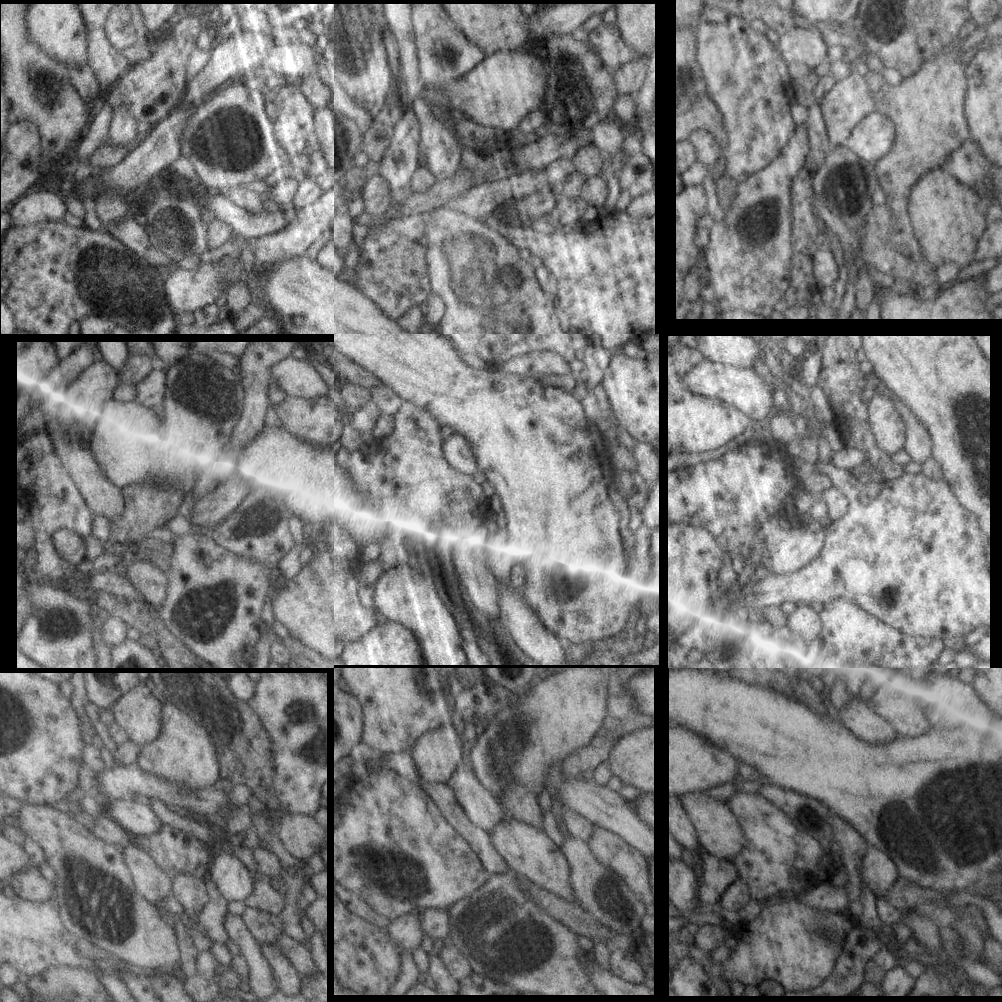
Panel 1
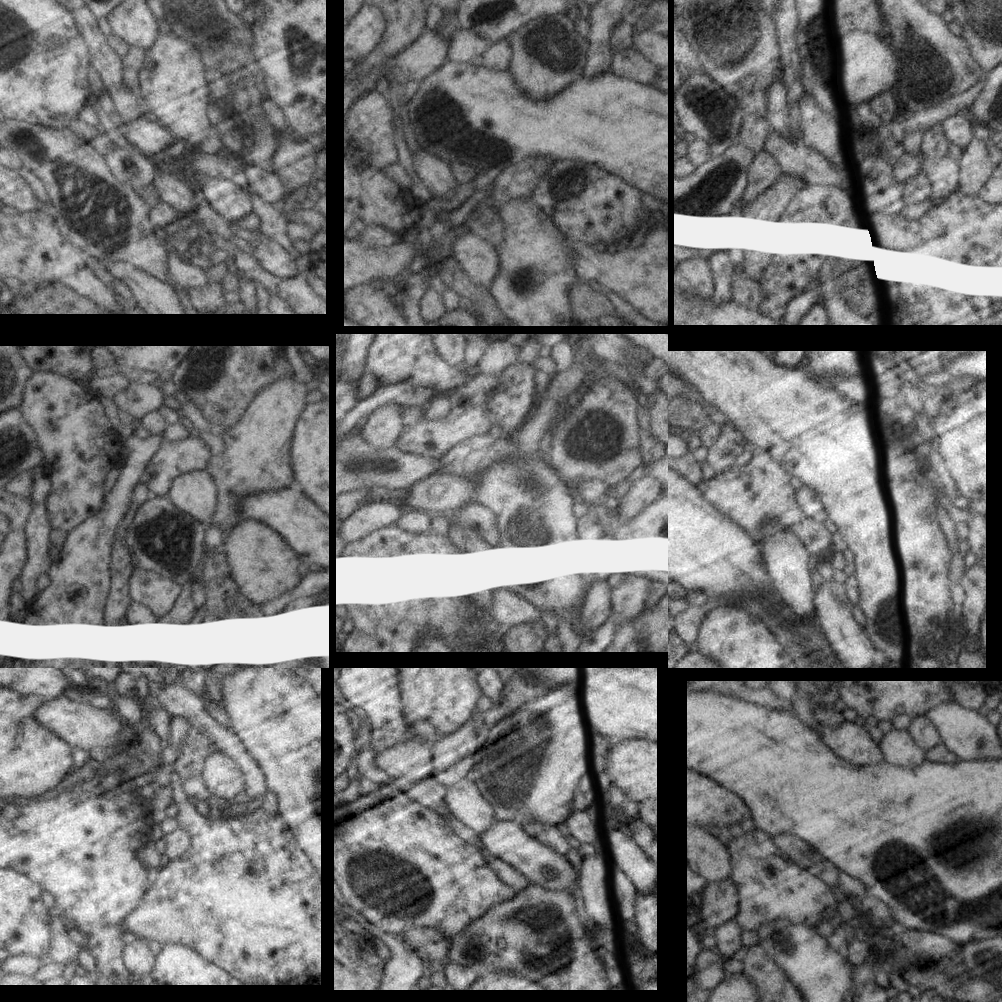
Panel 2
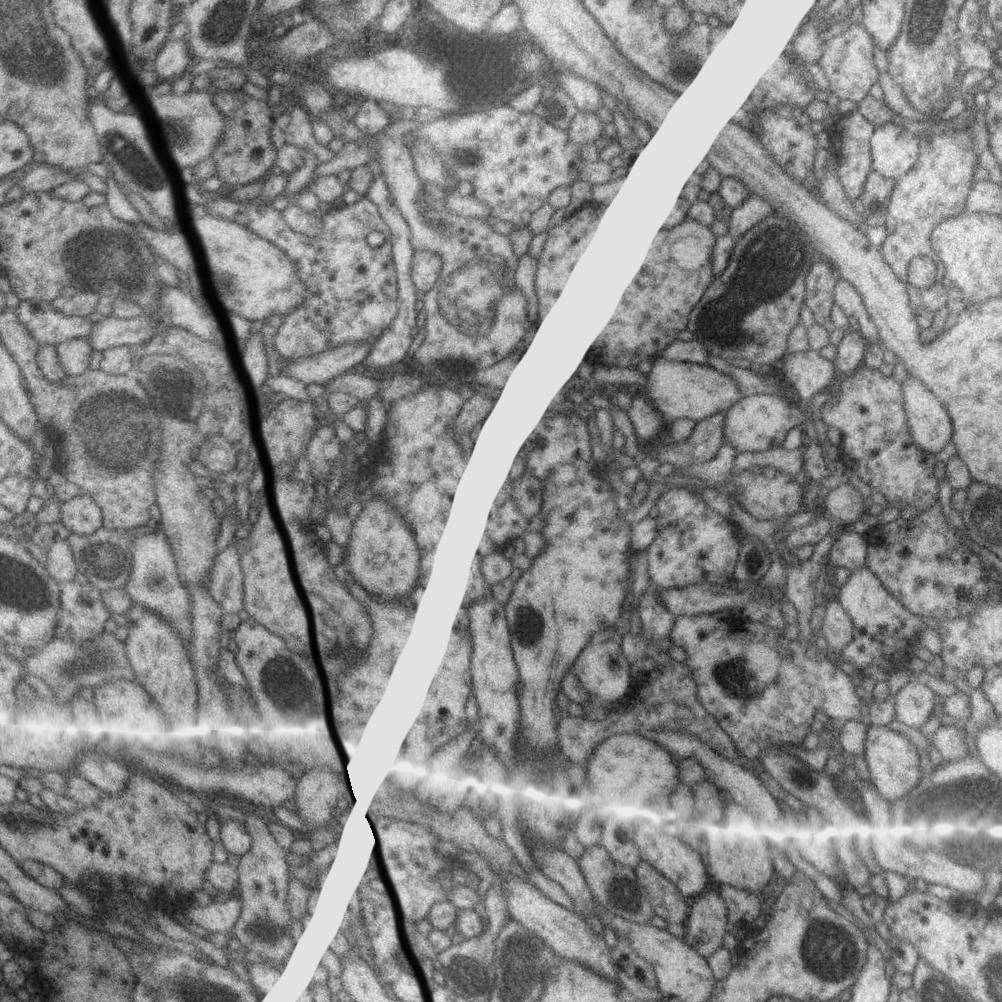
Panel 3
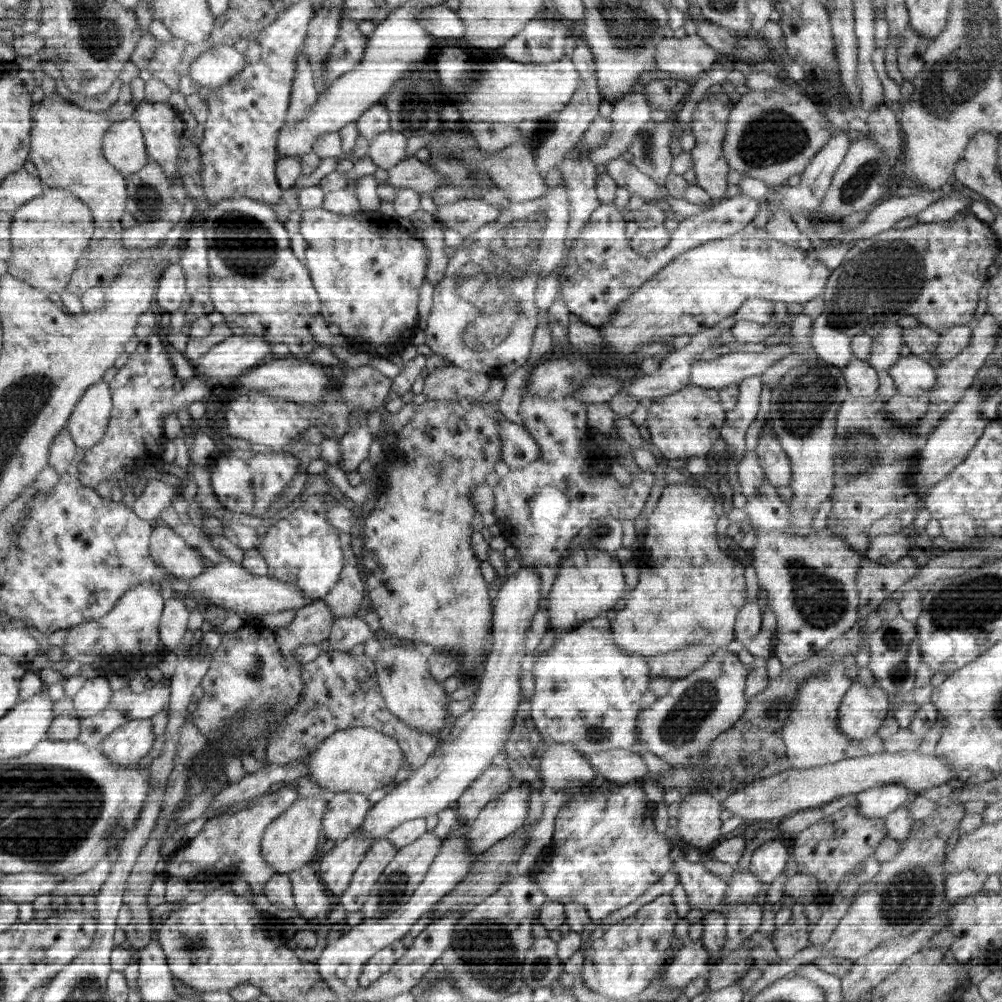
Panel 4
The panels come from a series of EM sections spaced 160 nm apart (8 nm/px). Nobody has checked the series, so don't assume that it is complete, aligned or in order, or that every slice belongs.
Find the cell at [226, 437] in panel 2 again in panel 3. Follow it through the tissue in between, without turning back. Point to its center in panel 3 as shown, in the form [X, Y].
[936, 188]

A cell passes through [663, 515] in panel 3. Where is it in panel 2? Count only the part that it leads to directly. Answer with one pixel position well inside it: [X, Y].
[13, 919]

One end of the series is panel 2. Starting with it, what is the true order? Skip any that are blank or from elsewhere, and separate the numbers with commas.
2, 1, 4, 3

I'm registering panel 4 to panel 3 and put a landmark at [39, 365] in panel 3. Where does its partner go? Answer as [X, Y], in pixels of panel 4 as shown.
[935, 385]

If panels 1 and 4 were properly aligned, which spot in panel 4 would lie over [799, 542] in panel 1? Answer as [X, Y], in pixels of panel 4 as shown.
[181, 544]

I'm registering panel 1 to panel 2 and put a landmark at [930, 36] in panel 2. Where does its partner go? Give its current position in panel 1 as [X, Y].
[585, 60]

